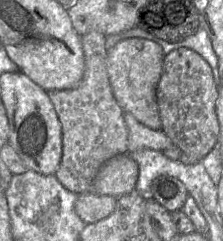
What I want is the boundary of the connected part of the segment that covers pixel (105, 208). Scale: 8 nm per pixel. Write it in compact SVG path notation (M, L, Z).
M87 191L77 195L74 210L85 224L97 223L113 213L117 200L112 196Z

